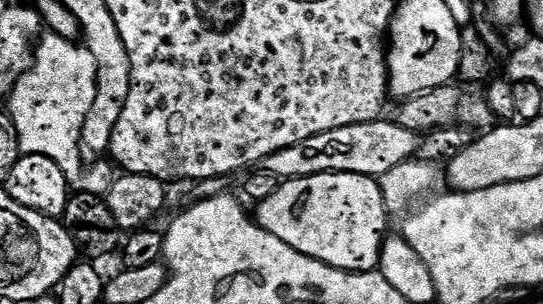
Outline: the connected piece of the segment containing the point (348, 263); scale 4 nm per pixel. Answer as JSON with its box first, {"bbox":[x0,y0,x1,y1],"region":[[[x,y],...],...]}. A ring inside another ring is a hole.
{"bbox":[254,173,389,273],"region":[[[318,173],[314,177],[286,179],[266,201],[255,204],[254,219],[266,233],[274,233],[278,241],[286,241],[290,249],[298,249],[306,257],[314,257],[338,271],[372,273],[380,266],[380,254],[389,234],[384,191],[376,183],[373,176],[358,173]]]}

